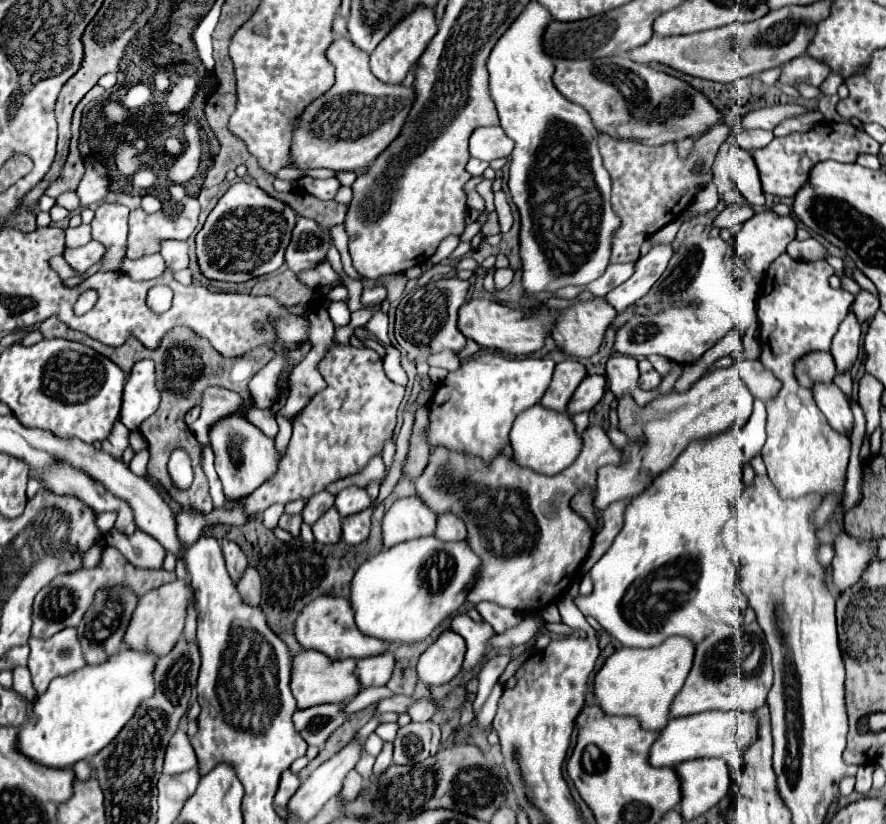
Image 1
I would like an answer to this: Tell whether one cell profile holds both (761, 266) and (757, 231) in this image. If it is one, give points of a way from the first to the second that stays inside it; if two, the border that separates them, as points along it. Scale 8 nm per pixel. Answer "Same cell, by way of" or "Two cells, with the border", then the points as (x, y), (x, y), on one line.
Same cell, by way of (756, 249)

